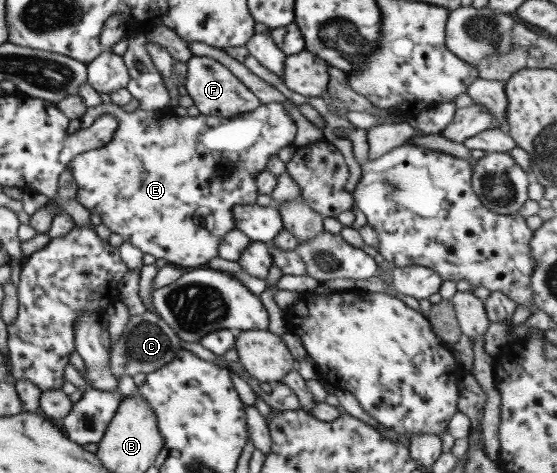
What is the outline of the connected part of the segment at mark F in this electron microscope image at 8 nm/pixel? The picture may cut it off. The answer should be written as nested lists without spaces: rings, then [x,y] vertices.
[[[193,56],[186,62],[187,95],[193,99],[195,107],[201,114],[231,118],[234,115],[250,112],[262,103],[245,84],[229,71],[225,65],[207,56]]]

